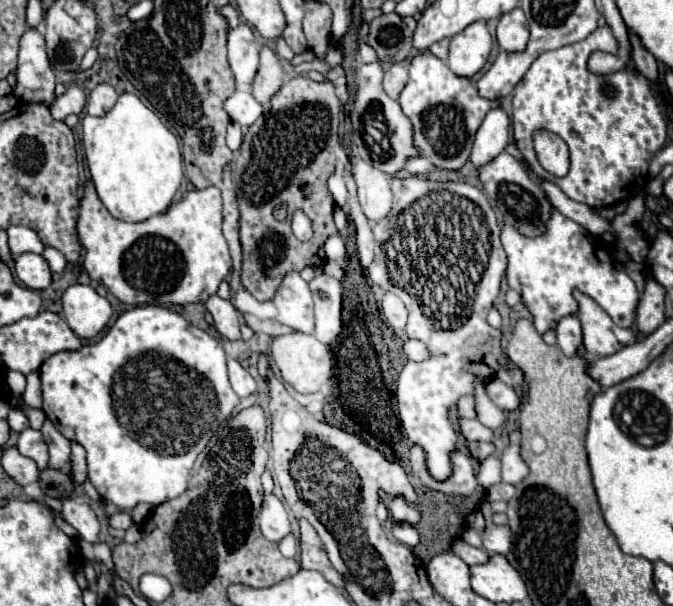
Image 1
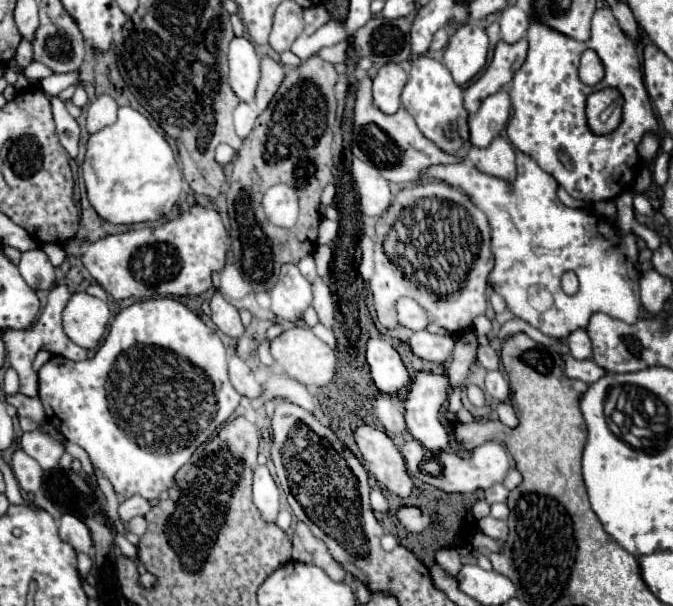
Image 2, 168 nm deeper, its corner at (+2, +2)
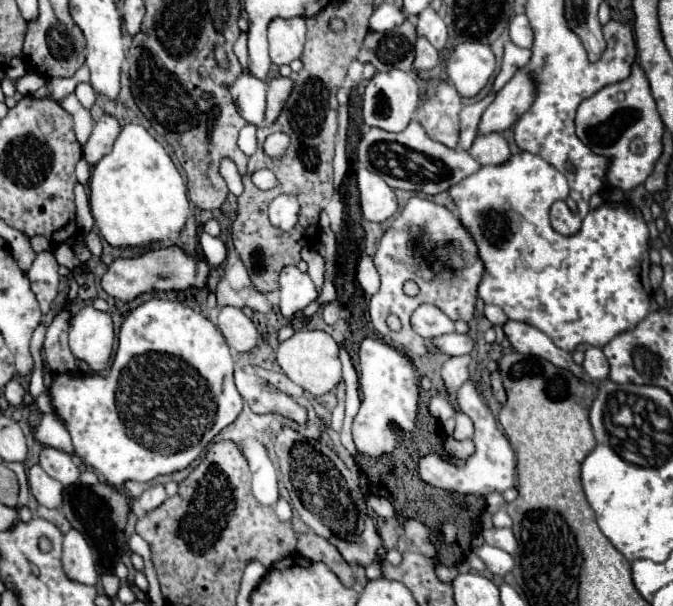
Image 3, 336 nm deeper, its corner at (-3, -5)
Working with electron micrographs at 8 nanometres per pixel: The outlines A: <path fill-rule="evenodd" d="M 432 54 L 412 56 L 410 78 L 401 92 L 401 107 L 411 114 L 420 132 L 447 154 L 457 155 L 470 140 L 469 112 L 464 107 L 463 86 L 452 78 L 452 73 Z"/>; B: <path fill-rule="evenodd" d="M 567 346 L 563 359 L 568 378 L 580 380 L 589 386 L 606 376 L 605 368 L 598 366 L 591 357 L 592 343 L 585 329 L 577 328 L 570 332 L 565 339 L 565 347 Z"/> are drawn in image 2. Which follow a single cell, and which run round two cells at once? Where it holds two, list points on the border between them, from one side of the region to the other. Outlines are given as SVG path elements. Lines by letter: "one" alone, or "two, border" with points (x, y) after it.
A: one
B: two, border (567, 352), (578, 359), (591, 357)

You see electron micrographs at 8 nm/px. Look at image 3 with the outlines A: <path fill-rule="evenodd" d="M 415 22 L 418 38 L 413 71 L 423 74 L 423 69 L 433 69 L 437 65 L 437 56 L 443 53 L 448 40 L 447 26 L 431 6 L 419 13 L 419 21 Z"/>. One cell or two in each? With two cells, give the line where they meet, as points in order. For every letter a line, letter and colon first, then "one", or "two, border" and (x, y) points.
A: two, border (418, 38), (424, 37), (439, 54)

